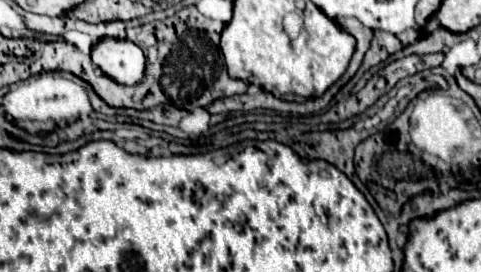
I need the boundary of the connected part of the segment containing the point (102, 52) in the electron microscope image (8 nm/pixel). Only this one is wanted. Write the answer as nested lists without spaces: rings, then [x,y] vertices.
[[[101,38],[91,50],[93,64],[119,84],[137,84],[145,74],[143,50],[131,40]]]

